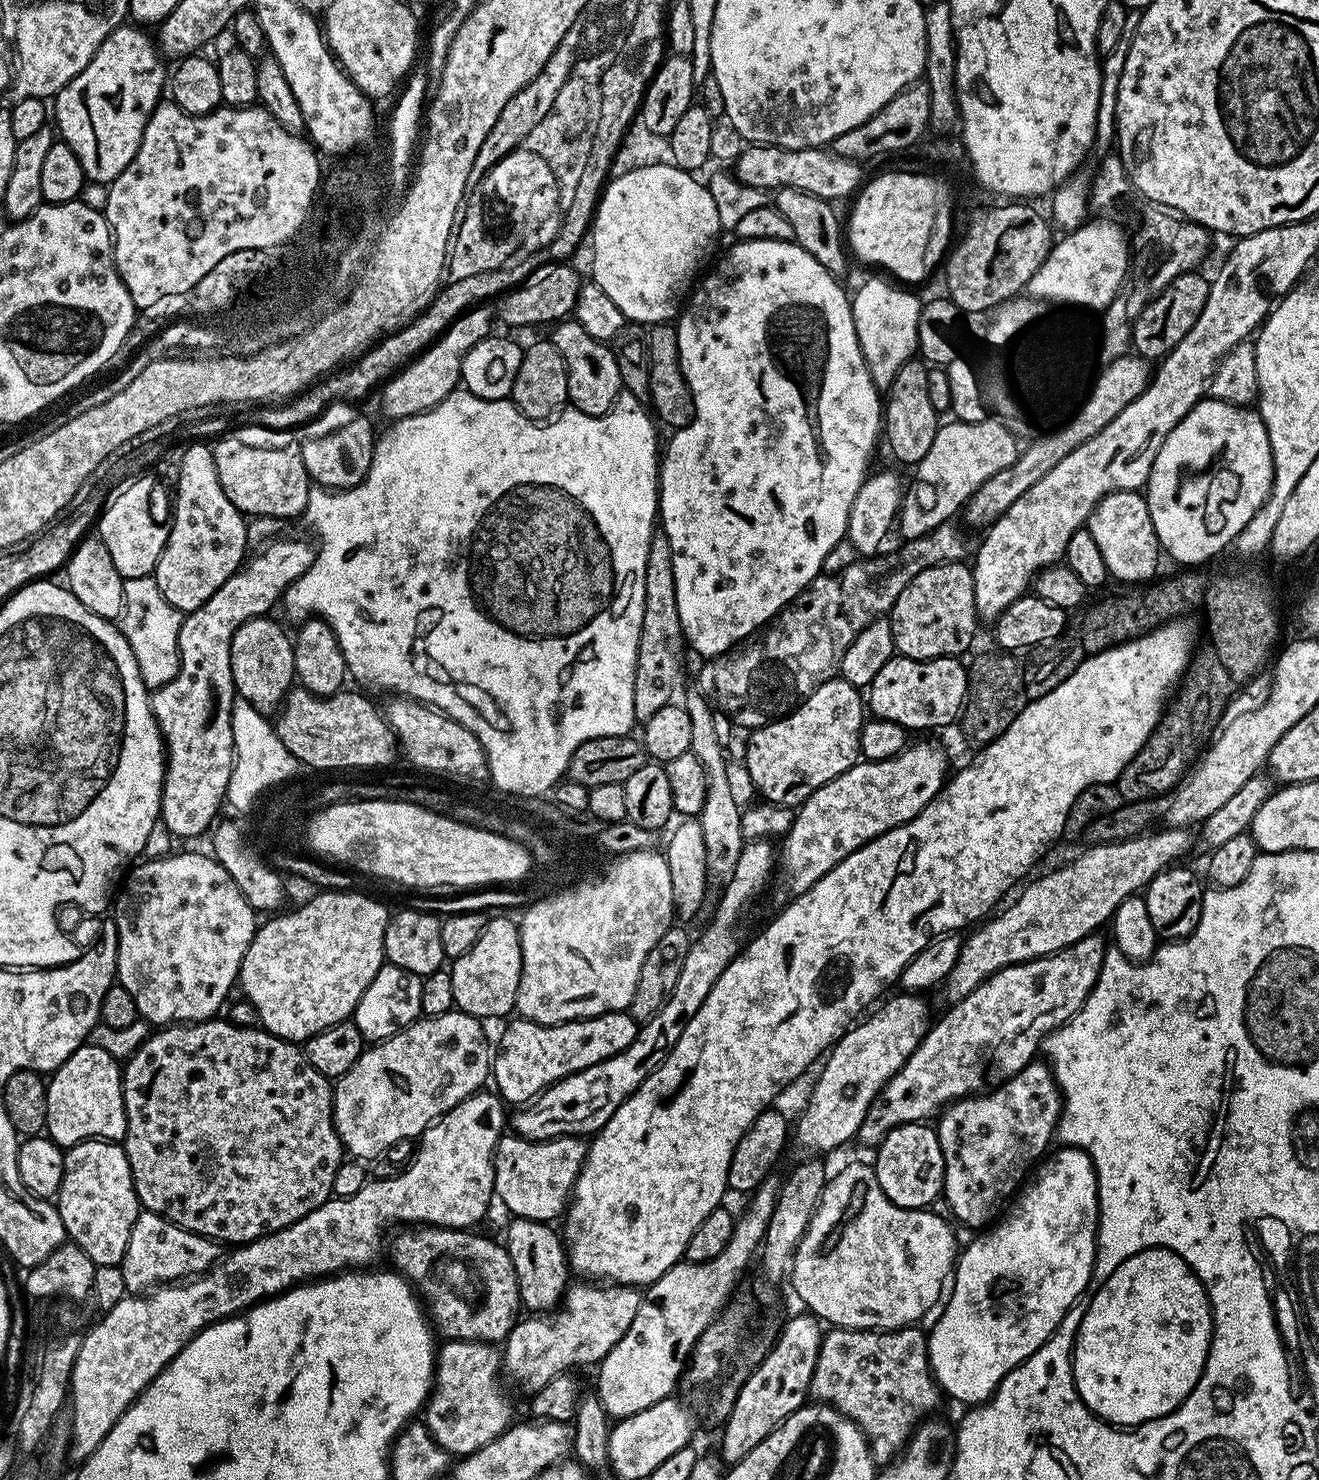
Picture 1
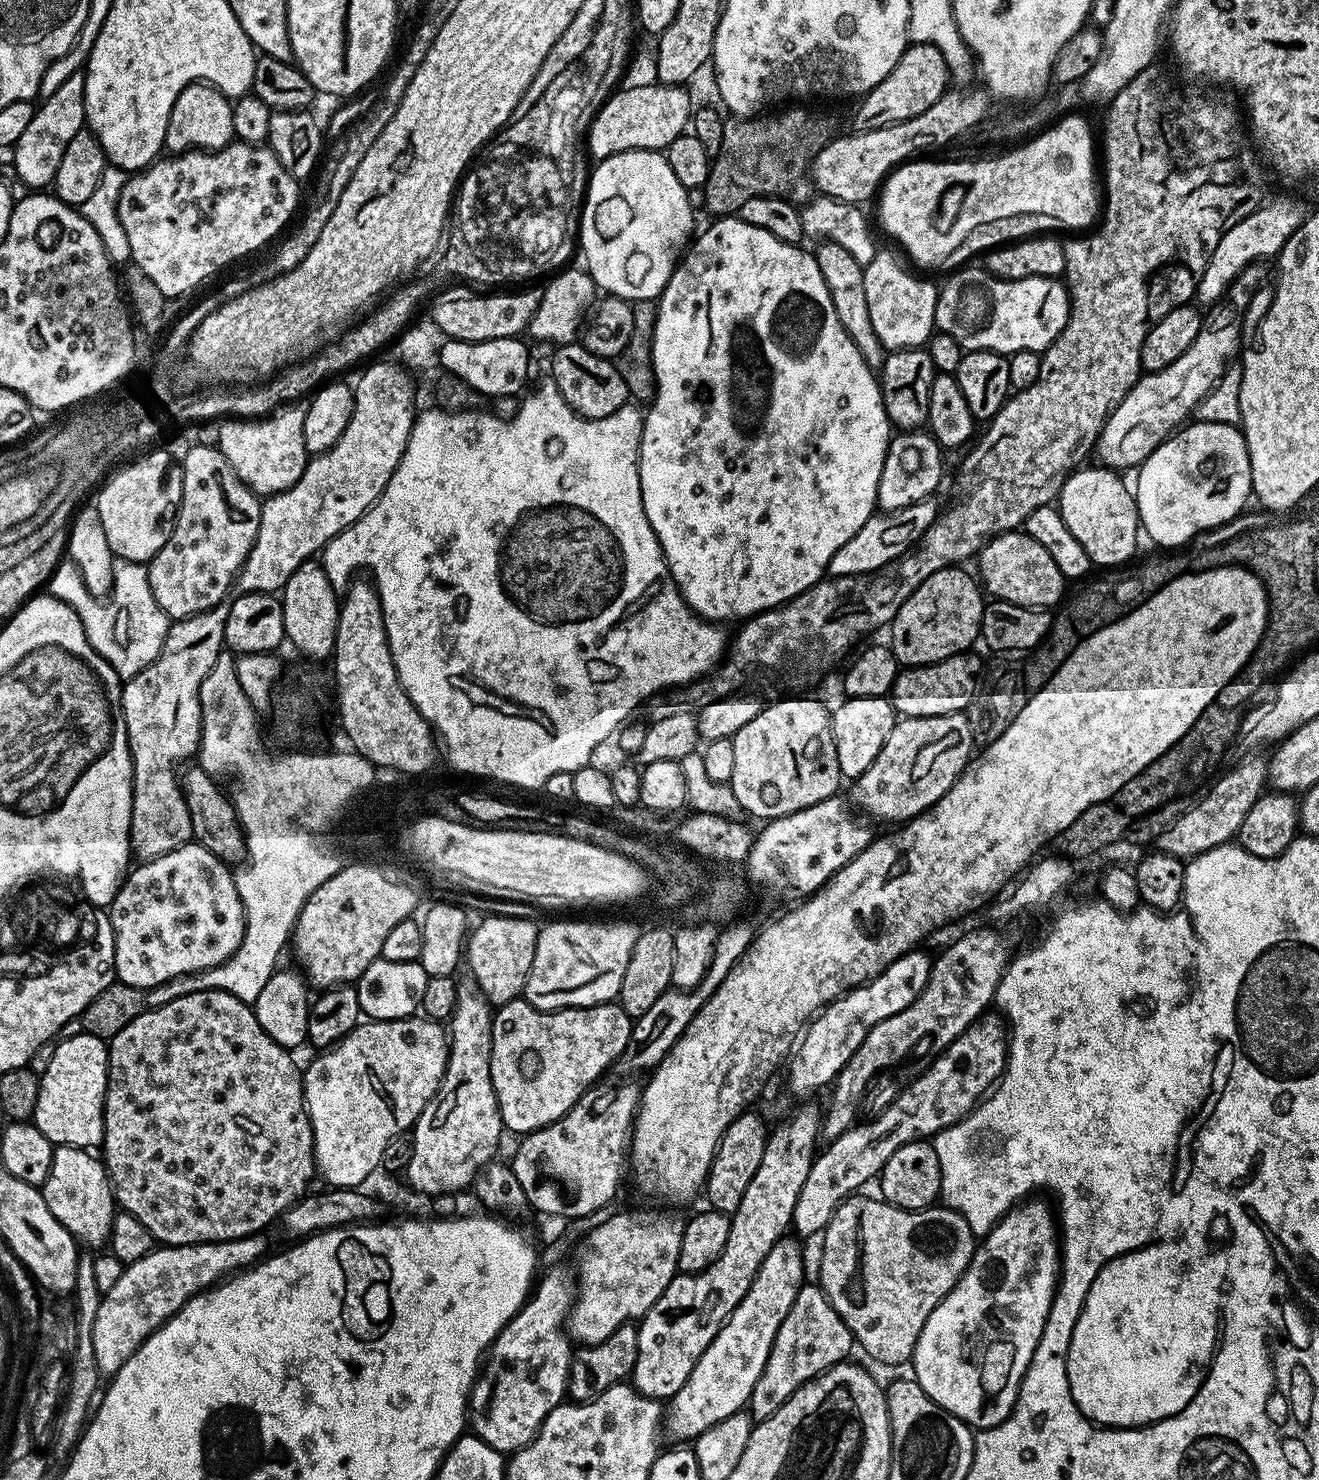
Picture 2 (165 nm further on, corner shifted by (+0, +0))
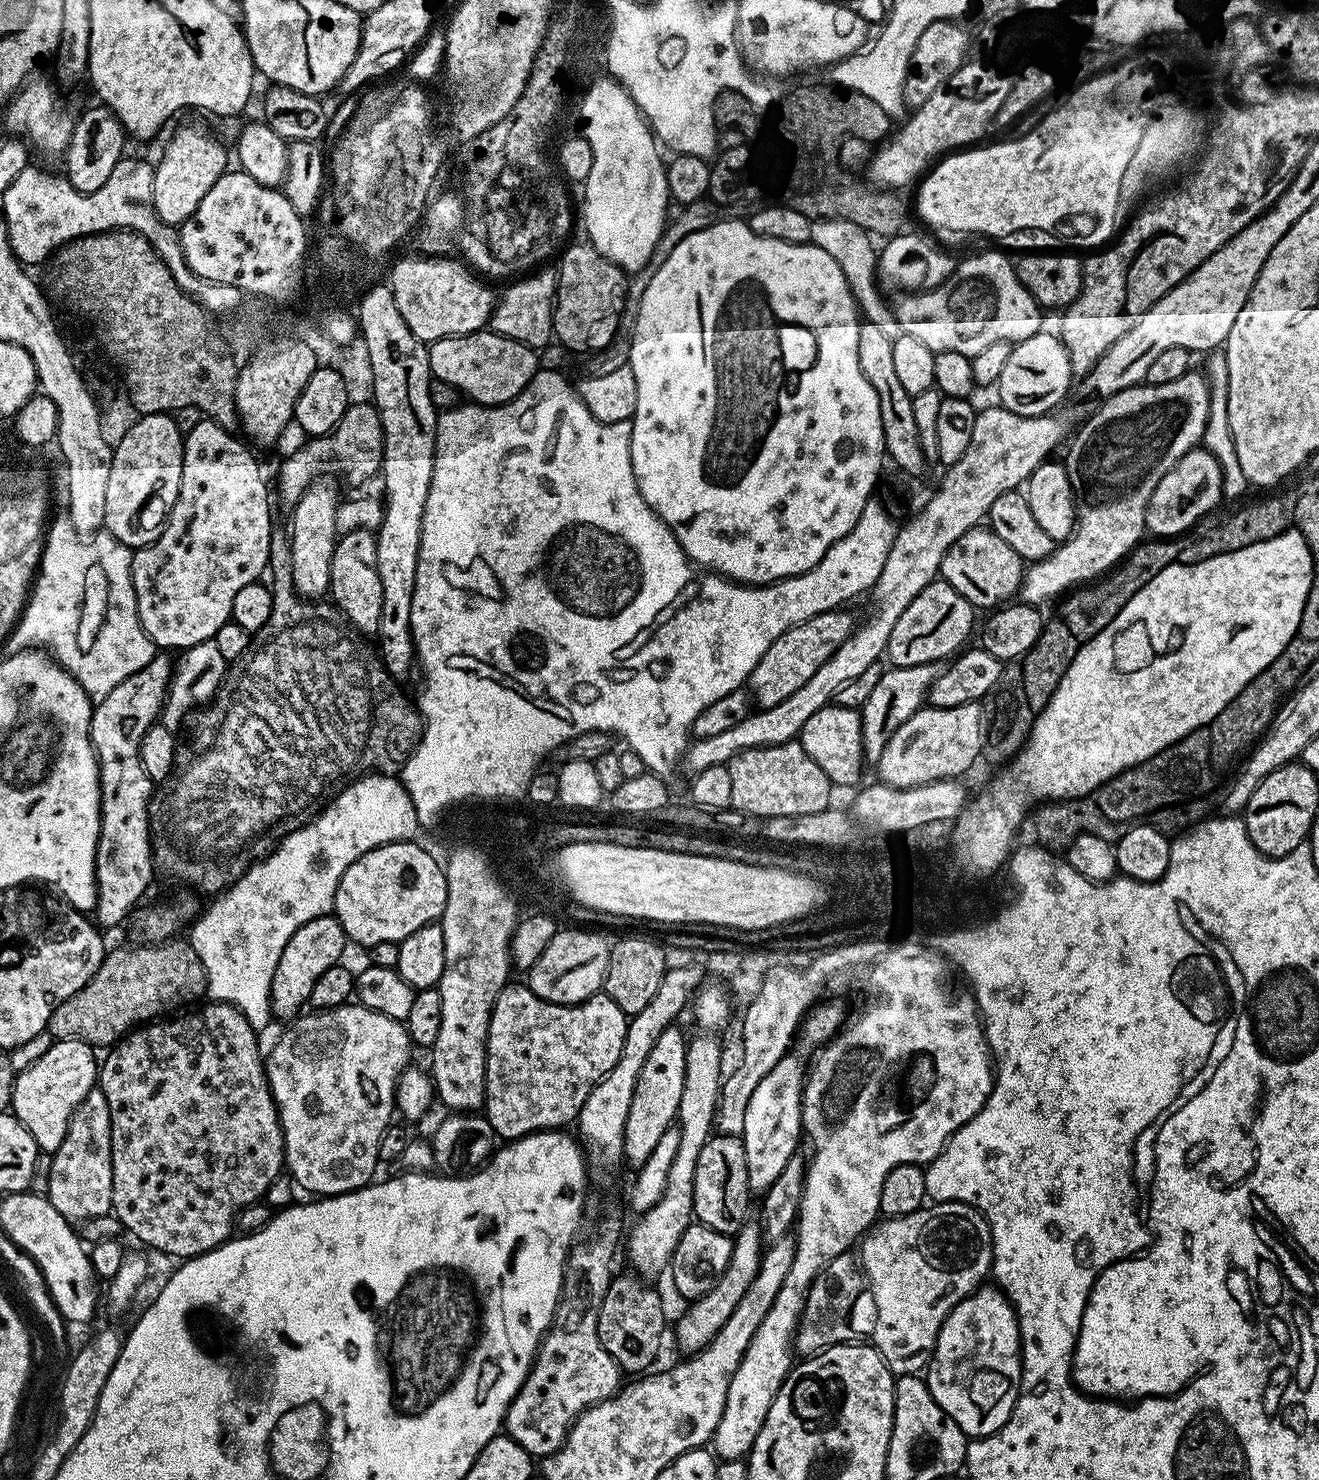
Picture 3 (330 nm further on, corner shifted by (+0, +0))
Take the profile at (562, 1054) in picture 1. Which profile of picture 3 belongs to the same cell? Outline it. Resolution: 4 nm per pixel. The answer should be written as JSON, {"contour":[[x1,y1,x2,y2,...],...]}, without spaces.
{"contour":[[515,982,509,983,498,994,498,998,492,1007,492,1017,488,1023,488,1039,486,1041,486,1062,484,1063,484,1107,483,1115,488,1117,490,1126,496,1131,497,1137,501,1141,517,1140,523,1136,530,1135,531,1132,543,1132,545,1130,560,1130,577,1119,590,1094,592,1085,596,1084,608,1071,618,1062,618,1054,622,1054,622,1042,626,1038,629,1017,618,1005,613,1002,609,996,597,994,591,996,589,1000,584,1000,581,1004,552,1004,548,1000,538,998,532,993,532,989,527,983]]}

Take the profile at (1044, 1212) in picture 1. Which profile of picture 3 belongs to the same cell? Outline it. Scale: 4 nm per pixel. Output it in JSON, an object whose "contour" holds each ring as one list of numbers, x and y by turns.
{"contour":[[981,1286,967,1296,942,1322,936,1348,932,1352,932,1359,926,1369,928,1389,946,1410,950,1418,954,1418,957,1426,969,1438,993,1436,1002,1425,1012,1416,1016,1409,1016,1400,1020,1397,1020,1375,1024,1369,1024,1361,1020,1355,1020,1327,1016,1310,1012,1301,999,1287]]}

